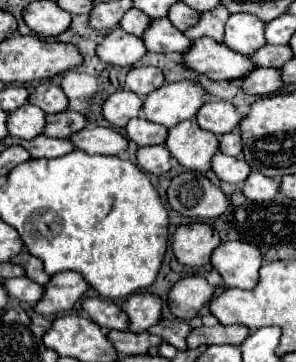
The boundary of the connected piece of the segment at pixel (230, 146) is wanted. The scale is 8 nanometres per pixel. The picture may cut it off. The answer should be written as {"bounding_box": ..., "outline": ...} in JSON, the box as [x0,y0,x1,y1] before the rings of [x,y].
{"bounding_box":[219,131,241,157],"outline":[[[229,131],[225,135],[219,137],[219,151],[231,157],[239,157],[241,155],[241,137],[239,131]]]}

